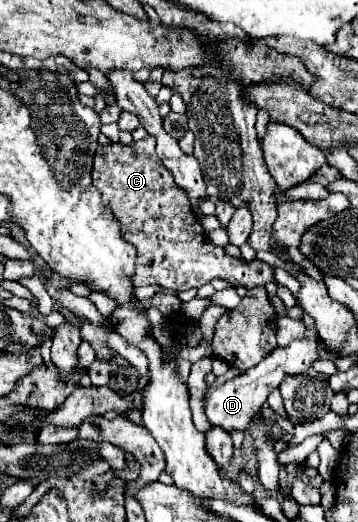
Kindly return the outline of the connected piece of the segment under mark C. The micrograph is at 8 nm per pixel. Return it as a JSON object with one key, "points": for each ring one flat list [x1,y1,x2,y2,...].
{"points":[[148,137,132,145,112,143,98,147,94,155,92,181,102,193,102,203,120,223,124,241,136,247,136,271,132,283,160,285,166,291,186,291,202,287,212,279,224,279,230,285,252,289,274,281,274,271,268,263,258,259,244,261,226,255,222,247,204,241,200,219,192,213,188,197,176,189,172,173,162,165,154,151,156,139]]}

